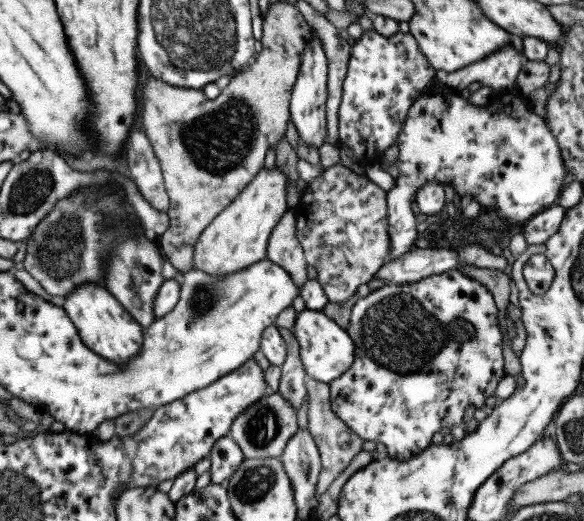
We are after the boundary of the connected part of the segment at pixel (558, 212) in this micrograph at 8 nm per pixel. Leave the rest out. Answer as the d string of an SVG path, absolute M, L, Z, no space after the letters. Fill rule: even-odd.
M557 204L530 218L521 233L527 243L530 245L544 243L553 233L556 233L566 210Z

